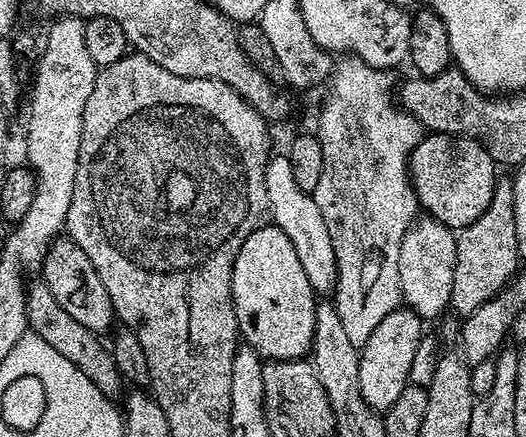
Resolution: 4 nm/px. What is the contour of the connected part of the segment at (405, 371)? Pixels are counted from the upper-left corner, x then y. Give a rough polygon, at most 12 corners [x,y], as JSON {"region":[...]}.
{"region":[[400,307],[359,349],[361,397],[382,415],[409,384],[425,323]]}

